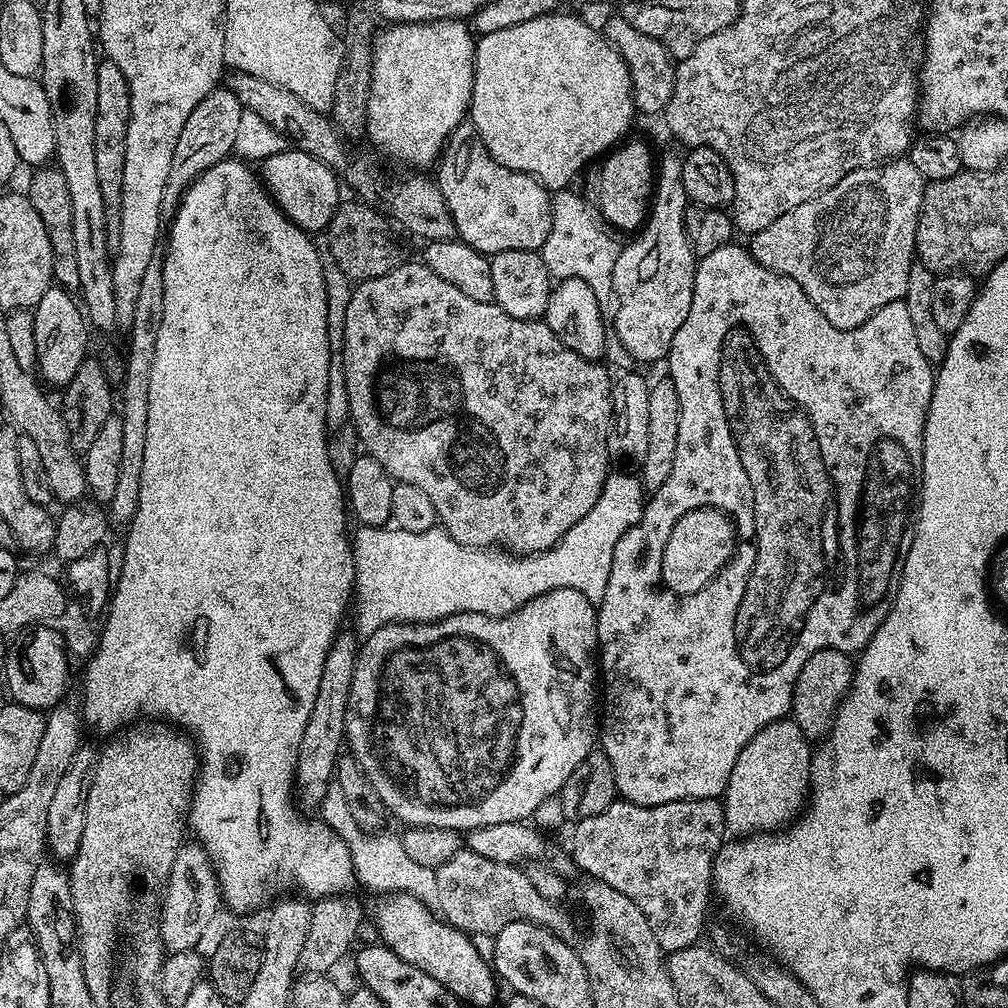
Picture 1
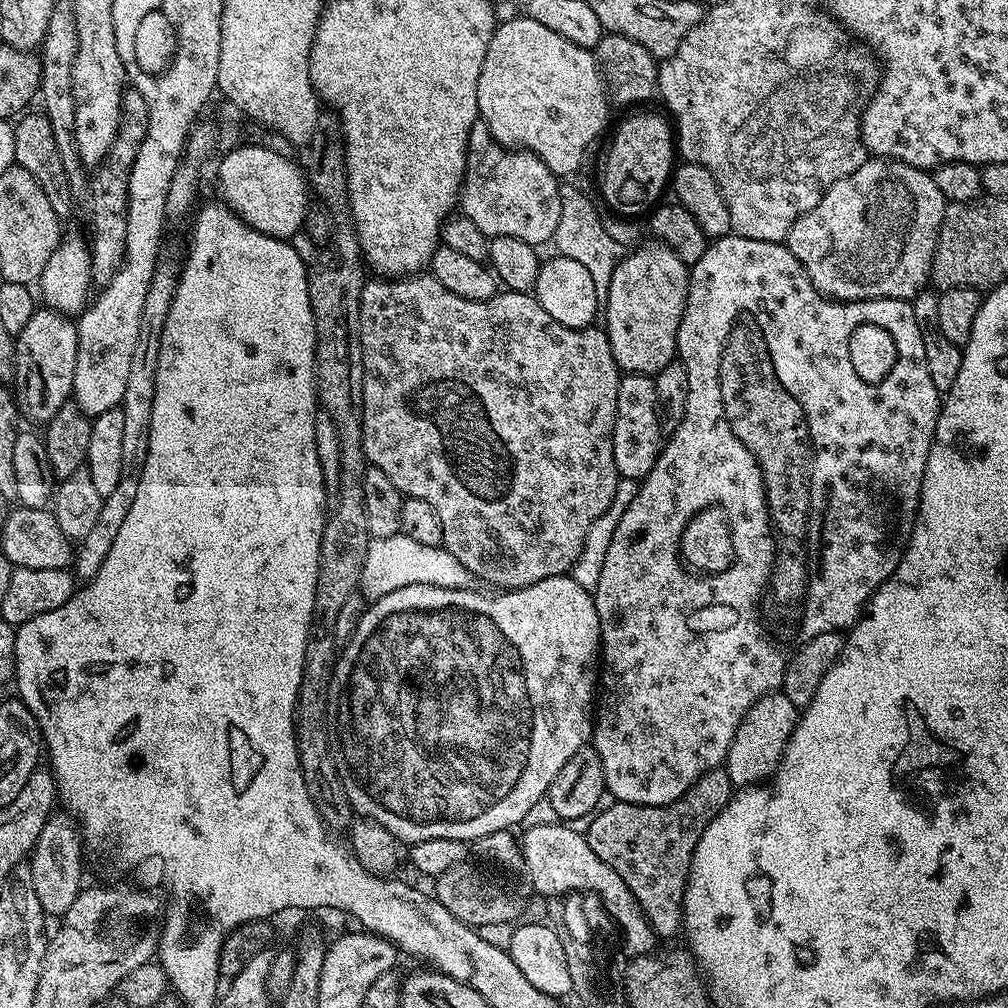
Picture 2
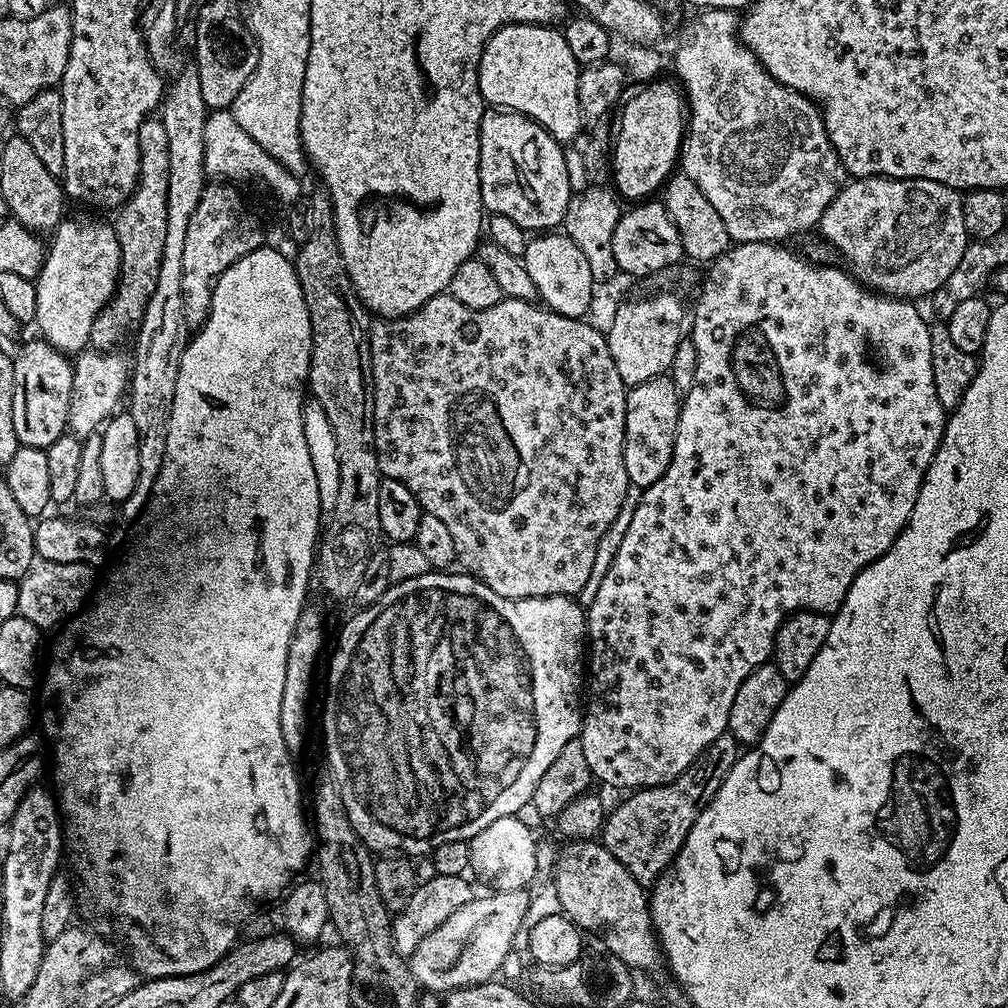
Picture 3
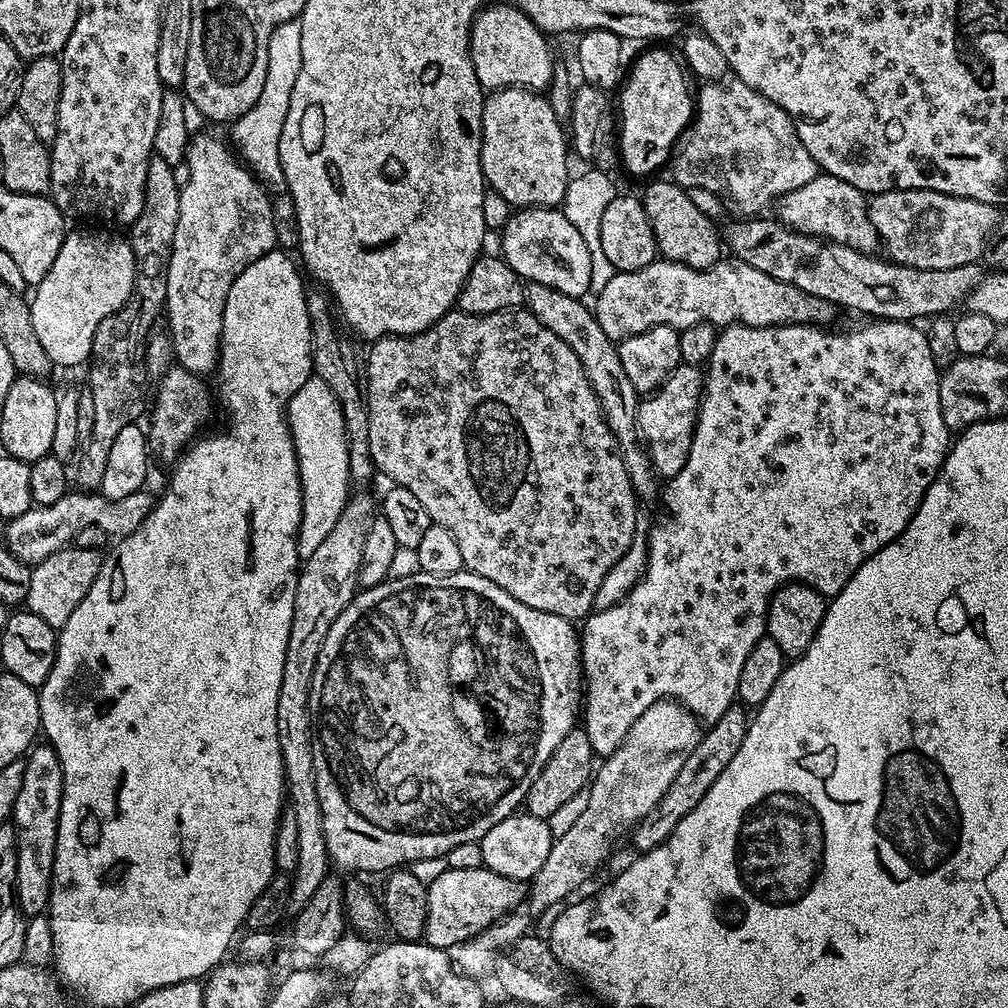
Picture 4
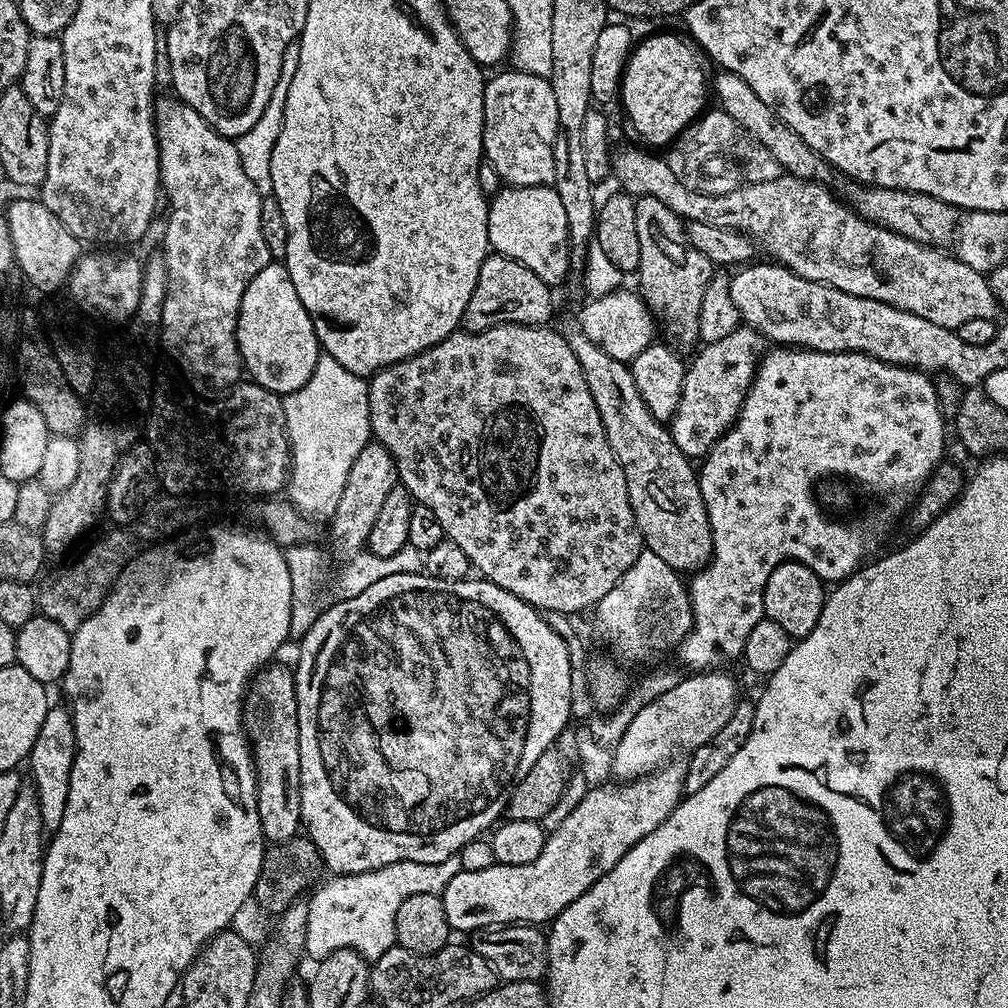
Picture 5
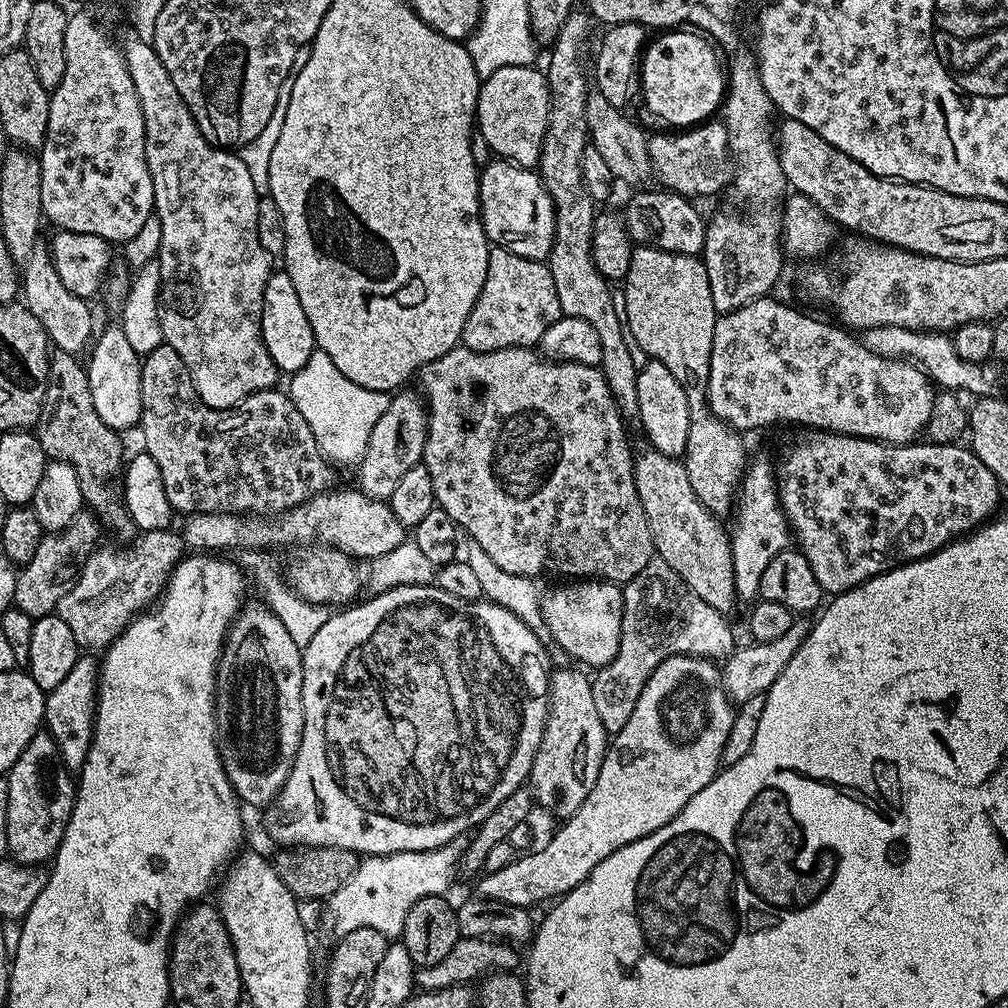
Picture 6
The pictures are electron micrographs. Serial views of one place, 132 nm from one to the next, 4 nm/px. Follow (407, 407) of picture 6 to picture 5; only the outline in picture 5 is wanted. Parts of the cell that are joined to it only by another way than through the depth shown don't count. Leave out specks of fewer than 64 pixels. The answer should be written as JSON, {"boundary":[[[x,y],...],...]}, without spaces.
{"boundary":[[[369,442],[354,458],[354,466],[350,466],[350,474],[346,478],[346,486],[342,490],[342,498],[338,498],[338,510],[332,516],[332,544],[340,558],[355,556],[367,545],[370,530],[374,530],[374,522],[386,494],[398,487],[396,463],[394,458],[381,444]]]}

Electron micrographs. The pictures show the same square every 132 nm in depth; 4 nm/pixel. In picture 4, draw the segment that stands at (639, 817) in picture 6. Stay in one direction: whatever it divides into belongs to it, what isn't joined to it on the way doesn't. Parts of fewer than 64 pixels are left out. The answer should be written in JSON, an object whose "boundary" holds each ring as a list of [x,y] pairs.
{"boundary":[[[448,867],[427,887],[428,913],[422,940],[423,943],[445,950],[455,949],[467,940],[473,940],[492,924],[512,915],[526,900],[526,888],[521,881],[502,877],[485,867],[474,870],[454,870]]]}

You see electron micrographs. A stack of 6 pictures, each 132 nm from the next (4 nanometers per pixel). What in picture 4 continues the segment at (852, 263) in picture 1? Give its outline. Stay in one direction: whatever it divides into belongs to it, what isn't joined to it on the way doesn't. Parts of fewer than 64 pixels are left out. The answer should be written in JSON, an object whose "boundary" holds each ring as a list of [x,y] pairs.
{"boundary":[[[925,188],[877,192],[869,199],[868,213],[881,245],[897,264],[911,268],[946,270],[977,263],[983,257],[988,235],[1000,221],[997,205]]]}

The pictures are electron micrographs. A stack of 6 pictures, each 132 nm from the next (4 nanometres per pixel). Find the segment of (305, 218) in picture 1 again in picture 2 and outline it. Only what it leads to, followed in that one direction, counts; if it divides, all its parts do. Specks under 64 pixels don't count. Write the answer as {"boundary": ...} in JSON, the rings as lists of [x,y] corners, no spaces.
{"boundary":[[[259,142],[239,144],[237,147],[229,149],[225,154],[226,156],[221,160],[218,168],[219,199],[241,220],[247,222],[251,228],[260,233],[270,237],[278,237],[280,240],[293,239],[292,236],[303,229],[308,209],[312,204],[310,201],[312,194],[305,171],[301,167],[299,169],[291,157],[272,152]]]}

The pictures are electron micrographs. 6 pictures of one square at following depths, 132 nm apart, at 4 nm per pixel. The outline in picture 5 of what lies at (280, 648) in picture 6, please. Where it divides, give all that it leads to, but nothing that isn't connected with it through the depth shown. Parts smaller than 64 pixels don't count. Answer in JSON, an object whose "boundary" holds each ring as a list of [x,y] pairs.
{"boundary":[[[273,662],[256,673],[244,698],[244,731],[252,746],[252,762],[256,765],[256,797],[262,834],[268,844],[281,844],[297,839],[302,825],[302,790],[300,789],[300,759],[298,758],[298,702],[296,678],[291,667]]]}

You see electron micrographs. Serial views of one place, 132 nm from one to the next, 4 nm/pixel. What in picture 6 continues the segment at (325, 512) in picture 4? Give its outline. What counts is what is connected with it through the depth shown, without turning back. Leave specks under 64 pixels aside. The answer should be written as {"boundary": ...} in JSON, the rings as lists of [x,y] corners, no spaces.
{"boundary":[[[319,350],[312,352],[306,366],[291,373],[289,380],[292,381],[286,385],[286,391],[294,406],[298,406],[298,414],[306,418],[323,456],[336,466],[359,465],[374,425],[382,414],[386,414],[386,406],[390,406],[392,396],[387,392],[366,390],[366,386],[358,386],[358,382],[350,382],[350,378],[330,362],[330,354]]]}

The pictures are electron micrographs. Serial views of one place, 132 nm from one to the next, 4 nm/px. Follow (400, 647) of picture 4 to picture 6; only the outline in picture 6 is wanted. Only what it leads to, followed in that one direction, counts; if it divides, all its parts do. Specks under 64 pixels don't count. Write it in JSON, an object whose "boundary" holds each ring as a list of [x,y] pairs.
{"boundary":[[[435,583],[415,584],[414,586],[398,586],[385,592],[378,592],[361,599],[351,606],[341,607],[329,615],[326,626],[310,638],[310,642],[302,650],[302,702],[304,703],[304,725],[302,726],[302,738],[300,749],[292,763],[292,769],[284,788],[272,801],[267,809],[268,832],[280,843],[280,846],[303,846],[305,848],[341,848],[359,854],[361,857],[386,856],[398,854],[402,851],[434,851],[451,842],[459,840],[465,834],[479,828],[480,824],[495,810],[502,798],[510,798],[514,790],[518,790],[531,777],[532,763],[536,757],[536,751],[544,737],[544,724],[548,720],[548,689],[550,687],[550,667],[548,668],[549,649],[539,638],[534,630],[526,626],[521,618],[515,616],[510,610],[504,609],[491,601],[481,598],[478,600],[463,600],[454,598],[454,594],[446,594],[446,590],[436,587]]]}

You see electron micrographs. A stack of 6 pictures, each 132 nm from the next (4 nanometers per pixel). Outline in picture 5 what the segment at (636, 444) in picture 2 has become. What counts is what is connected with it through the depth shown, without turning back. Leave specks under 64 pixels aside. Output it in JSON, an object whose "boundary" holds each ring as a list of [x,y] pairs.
{"boundary":[[[741,326],[734,330],[734,334],[726,334],[726,338],[704,344],[701,349],[684,369],[682,402],[678,402],[678,410],[670,421],[670,431],[678,450],[689,458],[707,456],[717,438],[732,427],[756,376],[756,365],[766,351],[766,341],[761,332]]]}

